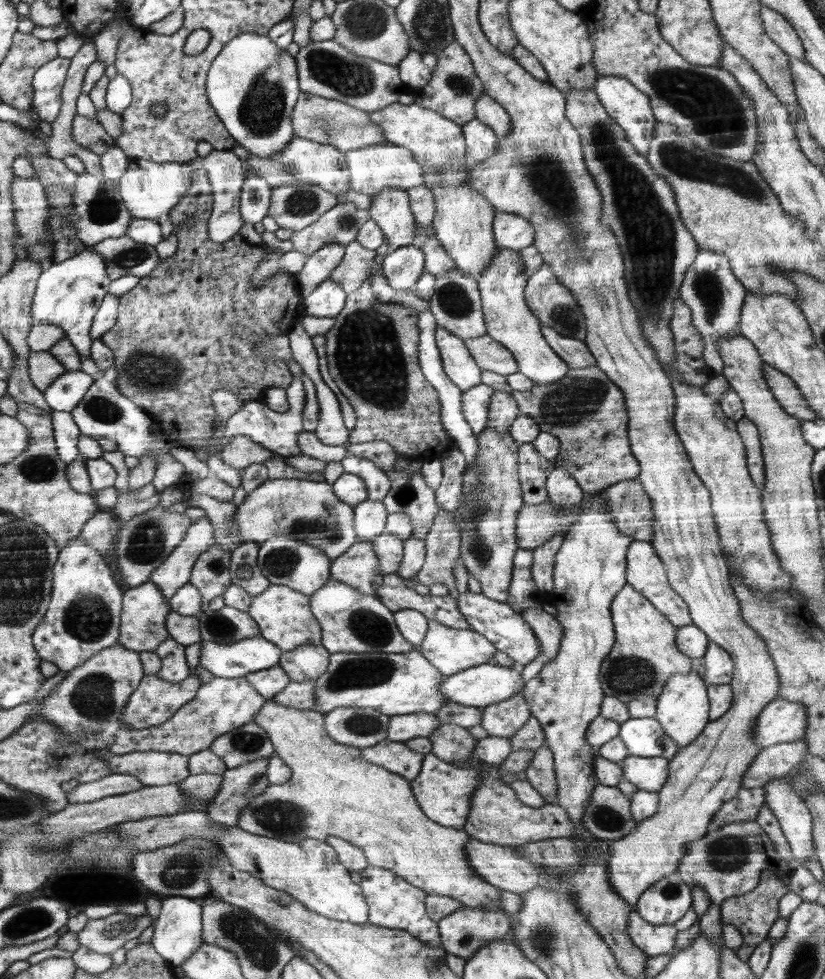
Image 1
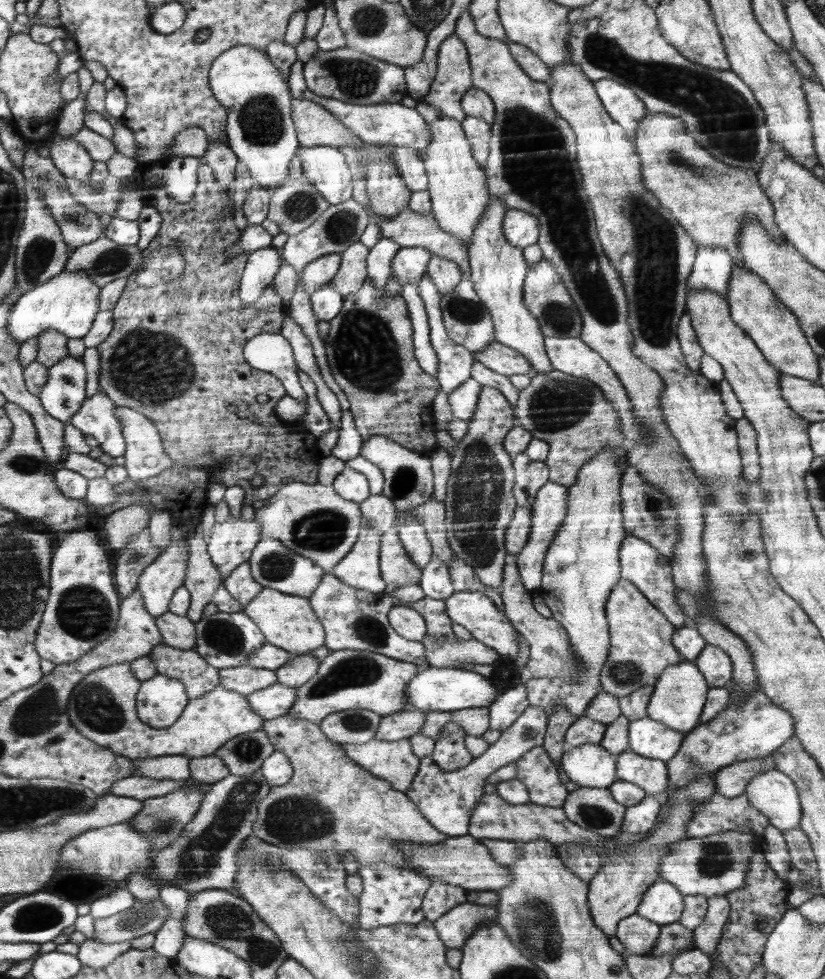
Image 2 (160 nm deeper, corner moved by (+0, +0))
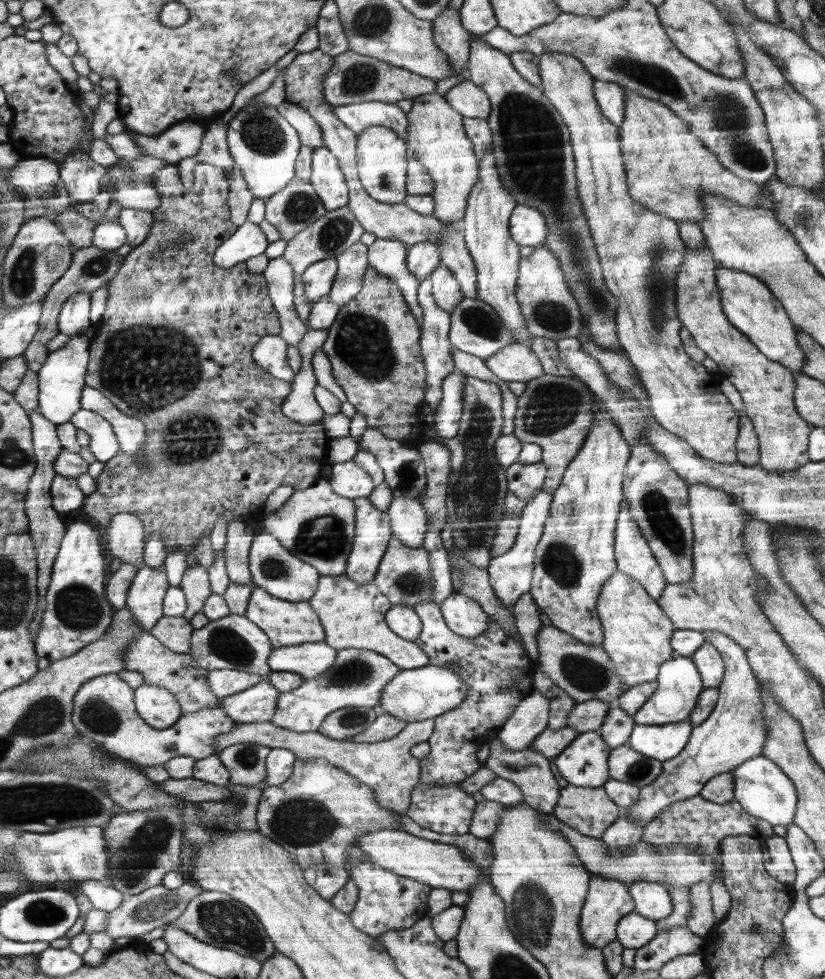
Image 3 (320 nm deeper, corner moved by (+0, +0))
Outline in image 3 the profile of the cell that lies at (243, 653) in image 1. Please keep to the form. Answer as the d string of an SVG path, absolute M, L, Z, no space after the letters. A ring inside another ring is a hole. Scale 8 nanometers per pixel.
M325 641L274 648L269 657L271 672L288 670L300 674L304 681L327 672L335 664L337 650Z

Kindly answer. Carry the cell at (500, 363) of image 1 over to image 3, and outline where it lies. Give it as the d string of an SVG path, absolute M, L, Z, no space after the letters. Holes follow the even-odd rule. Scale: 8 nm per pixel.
M509 344L486 358L485 363L492 374L506 382L528 382L545 373L541 360L528 344Z

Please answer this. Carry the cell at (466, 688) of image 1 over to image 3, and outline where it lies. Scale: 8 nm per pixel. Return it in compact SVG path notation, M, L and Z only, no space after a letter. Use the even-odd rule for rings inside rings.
M426 665L417 669L400 669L384 688L378 711L412 723L426 715L430 718L439 717L458 708L469 694L467 682L451 668Z

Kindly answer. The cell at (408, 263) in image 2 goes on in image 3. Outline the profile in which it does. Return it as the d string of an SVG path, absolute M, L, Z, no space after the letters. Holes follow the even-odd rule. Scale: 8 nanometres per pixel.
M424 241L409 246L406 254L408 272L422 281L441 265L439 244L436 241Z

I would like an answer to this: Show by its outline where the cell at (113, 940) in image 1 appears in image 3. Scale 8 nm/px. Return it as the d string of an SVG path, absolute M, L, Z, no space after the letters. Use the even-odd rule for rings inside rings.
M186 879L183 886L174 890L167 890L163 885L160 885L145 890L143 893L124 897L121 905L108 913L108 926L105 933L113 939L118 937L140 938L154 928L176 921L182 916L183 910L187 908L190 902L203 891L203 888L194 880Z

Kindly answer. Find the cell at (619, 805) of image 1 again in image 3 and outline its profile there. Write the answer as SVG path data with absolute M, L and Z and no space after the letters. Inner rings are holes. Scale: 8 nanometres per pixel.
M568 786L560 789L560 799L553 814L566 826L580 831L592 838L600 838L620 817L624 816L624 808L610 798L603 787Z

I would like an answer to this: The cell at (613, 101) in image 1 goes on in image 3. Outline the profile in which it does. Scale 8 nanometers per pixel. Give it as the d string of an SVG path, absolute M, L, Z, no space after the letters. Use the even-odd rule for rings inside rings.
M595 79L595 99L603 115L619 125L626 118L626 98L624 87L615 82Z

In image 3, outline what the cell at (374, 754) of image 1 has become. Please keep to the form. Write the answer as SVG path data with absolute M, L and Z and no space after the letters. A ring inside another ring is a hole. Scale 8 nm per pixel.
M424 716L421 720L408 723L401 733L394 738L374 743L356 744L344 740L332 739L314 732L294 732L272 724L270 721L242 724L238 723L235 729L228 734L216 738L216 754L222 753L231 745L240 743L255 743L268 746L270 749L285 749L292 751L295 758L300 761L312 761L312 758L324 758L328 763L344 769L348 775L360 780L360 782L371 787L375 791L376 803L384 809L392 810L394 813L406 814L411 805L411 794L419 784L422 776L422 763L411 754L411 750L420 742L427 742L435 733L435 722L433 718Z

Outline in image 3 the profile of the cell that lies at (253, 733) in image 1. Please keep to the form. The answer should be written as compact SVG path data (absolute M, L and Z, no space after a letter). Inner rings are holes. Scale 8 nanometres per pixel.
M240 743L228 746L216 754L217 762L230 772L230 784L264 788L267 777L266 758L271 753L268 746Z

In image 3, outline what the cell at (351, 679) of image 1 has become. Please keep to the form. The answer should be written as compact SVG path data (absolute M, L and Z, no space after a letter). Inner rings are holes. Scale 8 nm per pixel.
M346 648L337 651L335 664L327 672L304 681L299 688L278 695L272 724L294 732L314 732L322 728L330 713L344 707L359 706L378 710L387 684L400 672L399 666L383 654L368 649Z

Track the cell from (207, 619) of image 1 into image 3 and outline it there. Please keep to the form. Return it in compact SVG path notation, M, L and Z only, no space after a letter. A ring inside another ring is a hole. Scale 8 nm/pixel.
M231 614L218 620L212 620L200 629L191 632L191 645L189 653L198 664L209 671L213 670L238 670L270 676L269 657L273 652L271 639L255 622L245 615Z

